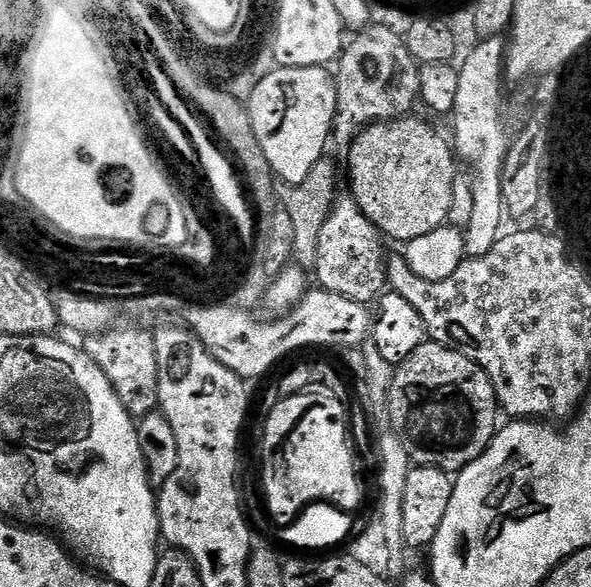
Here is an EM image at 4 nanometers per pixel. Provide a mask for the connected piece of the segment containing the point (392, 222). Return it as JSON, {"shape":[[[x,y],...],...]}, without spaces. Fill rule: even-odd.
{"shape":[[[404,116],[396,118],[393,122],[374,122],[372,126],[366,126],[360,132],[355,141],[350,143],[347,154],[347,174],[351,177],[351,190],[349,190],[350,197],[355,199],[355,203],[361,208],[361,212],[367,217],[370,222],[379,229],[379,233],[383,235],[384,239],[390,240],[400,244],[406,244],[417,240],[421,236],[429,236],[429,232],[433,232],[437,228],[448,225],[447,217],[449,216],[449,204],[453,200],[453,184],[457,177],[455,171],[455,162],[457,163],[457,155],[453,149],[452,143],[447,142],[430,126],[427,122],[422,122],[416,116]]]}

